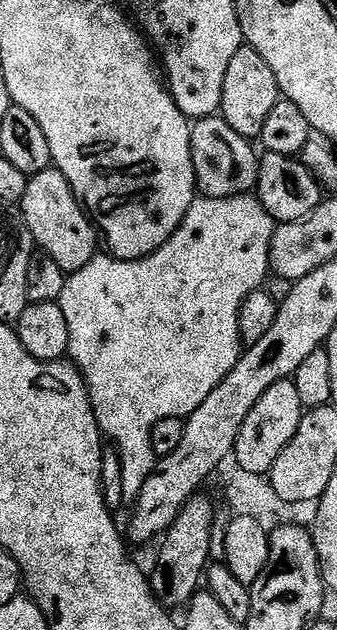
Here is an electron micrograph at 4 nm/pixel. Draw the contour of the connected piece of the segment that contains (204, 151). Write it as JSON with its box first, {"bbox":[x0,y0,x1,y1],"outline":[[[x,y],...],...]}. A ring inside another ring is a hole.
{"bbox":[191,116,260,198],"outline":[[[222,116],[200,118],[191,128],[191,155],[195,169],[195,185],[208,198],[228,198],[250,194],[259,175],[260,155],[248,139],[229,128]]]}

